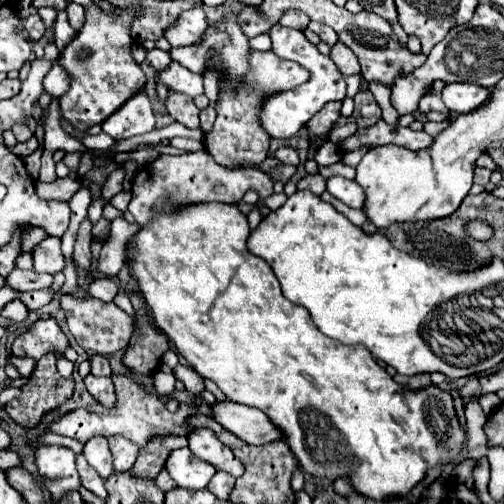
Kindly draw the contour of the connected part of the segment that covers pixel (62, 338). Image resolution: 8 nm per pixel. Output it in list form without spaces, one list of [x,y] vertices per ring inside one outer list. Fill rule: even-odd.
[[[38,319],[28,331],[18,335],[12,343],[12,355],[16,357],[32,357],[40,359],[46,353],[64,355],[64,349],[68,347],[68,339],[58,327],[58,323],[50,319]]]

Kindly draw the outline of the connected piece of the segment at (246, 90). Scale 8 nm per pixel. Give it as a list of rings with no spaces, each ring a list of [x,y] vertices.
[[[252,51],[248,55],[248,73],[244,81],[234,87],[220,89],[216,99],[216,121],[214,129],[204,135],[204,149],[214,157],[222,167],[242,167],[242,165],[260,165],[268,157],[270,139],[260,125],[260,109],[264,101],[276,93],[296,89],[308,81],[308,71],[294,61],[280,59],[272,51]]]

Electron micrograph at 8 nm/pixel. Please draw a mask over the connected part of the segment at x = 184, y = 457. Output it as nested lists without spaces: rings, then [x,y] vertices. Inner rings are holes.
[[[188,447],[176,449],[170,453],[170,457],[166,461],[166,471],[178,483],[178,487],[192,489],[192,491],[206,489],[208,481],[216,473],[216,469],[210,463],[192,455],[192,451]]]

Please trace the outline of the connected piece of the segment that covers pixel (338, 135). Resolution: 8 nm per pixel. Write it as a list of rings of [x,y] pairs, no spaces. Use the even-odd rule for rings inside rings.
[[[338,125],[330,134],[330,140],[336,144],[339,145],[339,143],[346,139],[347,137],[354,134],[356,131],[356,128],[348,128],[347,125]]]

